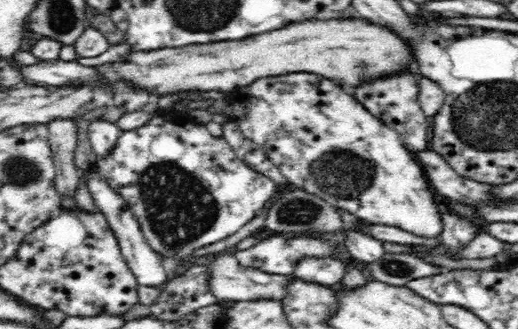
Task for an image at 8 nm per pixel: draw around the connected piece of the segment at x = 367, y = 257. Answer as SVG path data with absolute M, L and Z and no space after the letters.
M358 230L344 231L342 246L350 261L371 263L384 256L382 241Z

